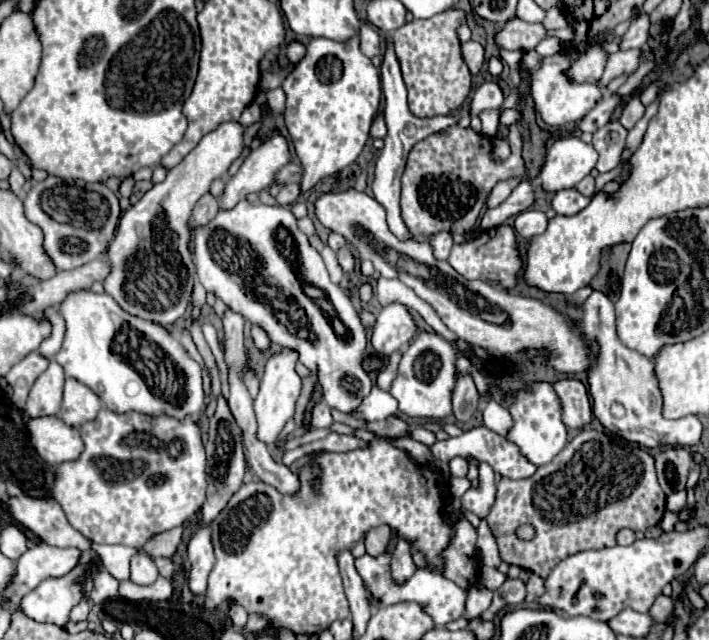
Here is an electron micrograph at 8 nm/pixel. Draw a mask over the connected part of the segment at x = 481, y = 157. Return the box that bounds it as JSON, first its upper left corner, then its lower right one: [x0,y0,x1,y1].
[402,126,526,236]

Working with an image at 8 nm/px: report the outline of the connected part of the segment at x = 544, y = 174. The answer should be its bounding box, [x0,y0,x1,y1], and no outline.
[540,136,598,192]

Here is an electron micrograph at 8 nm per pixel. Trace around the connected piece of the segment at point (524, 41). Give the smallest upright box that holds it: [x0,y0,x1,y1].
[498,18,546,50]

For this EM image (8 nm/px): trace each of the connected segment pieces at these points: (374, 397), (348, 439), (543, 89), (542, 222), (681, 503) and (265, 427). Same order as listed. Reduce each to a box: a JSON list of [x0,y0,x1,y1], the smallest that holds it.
[[352,386,398,422],[302,432,368,454],[530,54,602,128],[514,210,548,240],[666,490,687,513],[254,348,302,446]]

